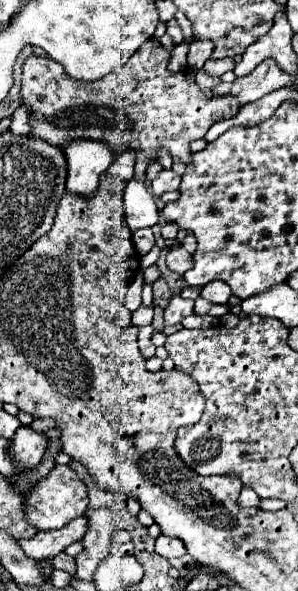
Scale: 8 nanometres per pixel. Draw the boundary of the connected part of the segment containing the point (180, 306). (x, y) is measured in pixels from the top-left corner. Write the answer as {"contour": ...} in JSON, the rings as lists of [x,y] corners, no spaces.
{"contour":[[[173,295],[167,309],[165,309],[165,323],[167,325],[175,325],[175,323],[181,323],[183,317],[191,315],[193,313],[193,301],[189,299],[183,299],[179,295]]]}

